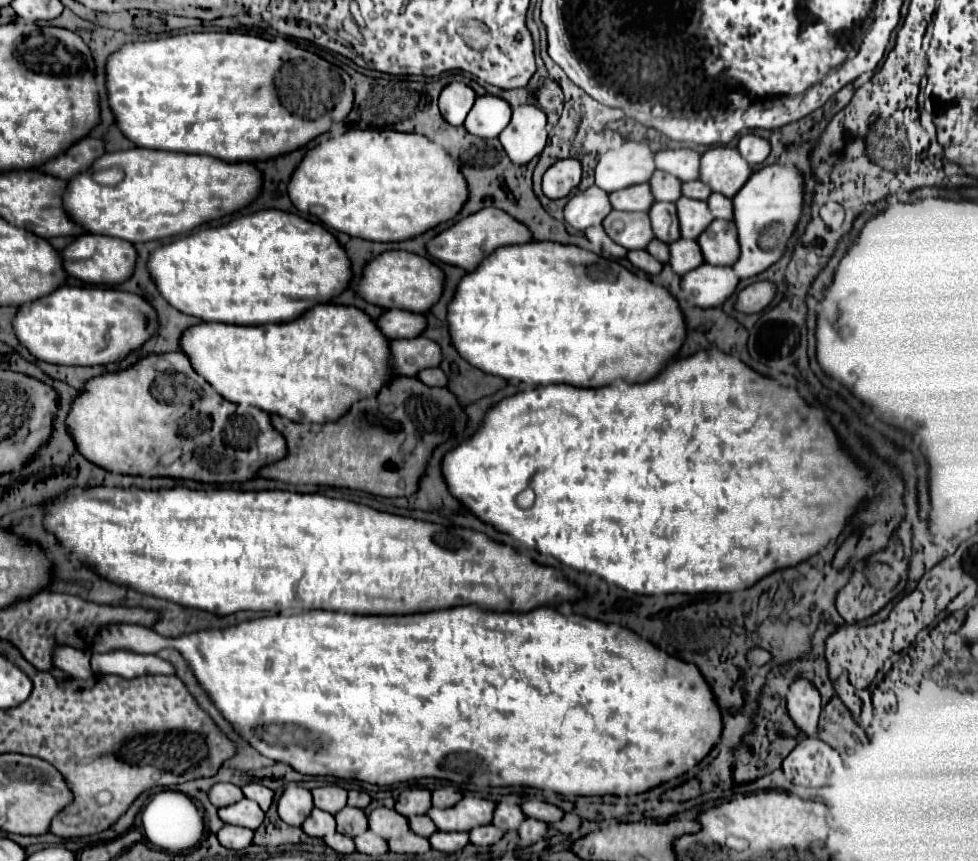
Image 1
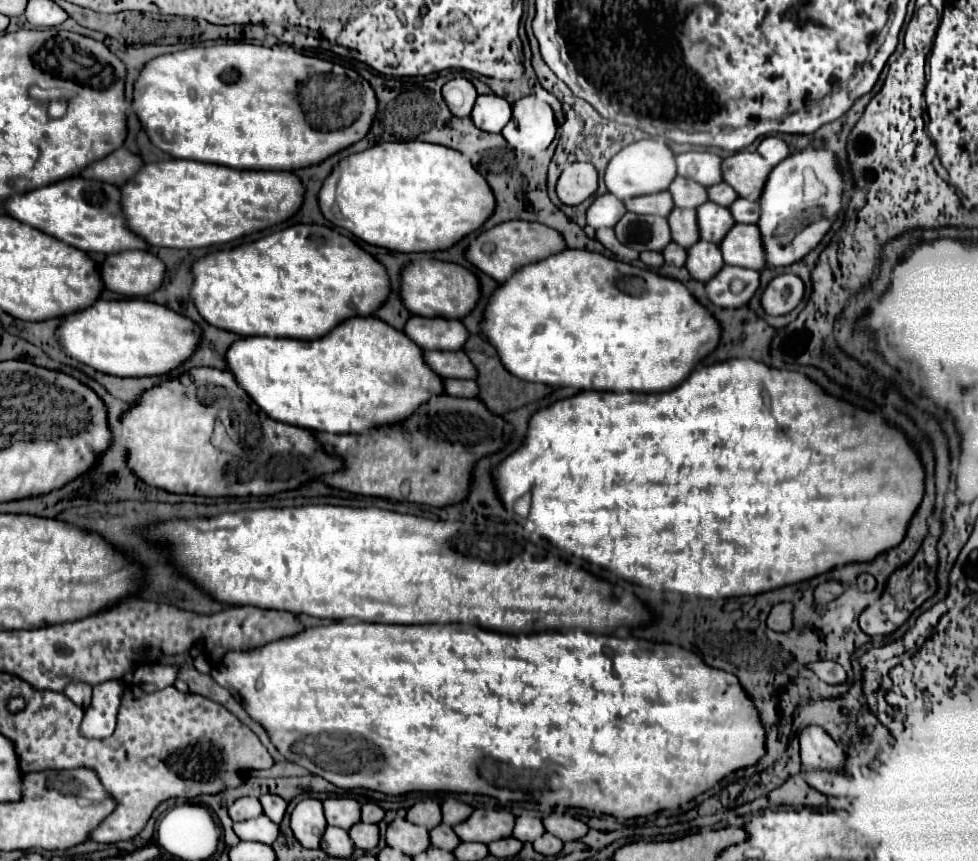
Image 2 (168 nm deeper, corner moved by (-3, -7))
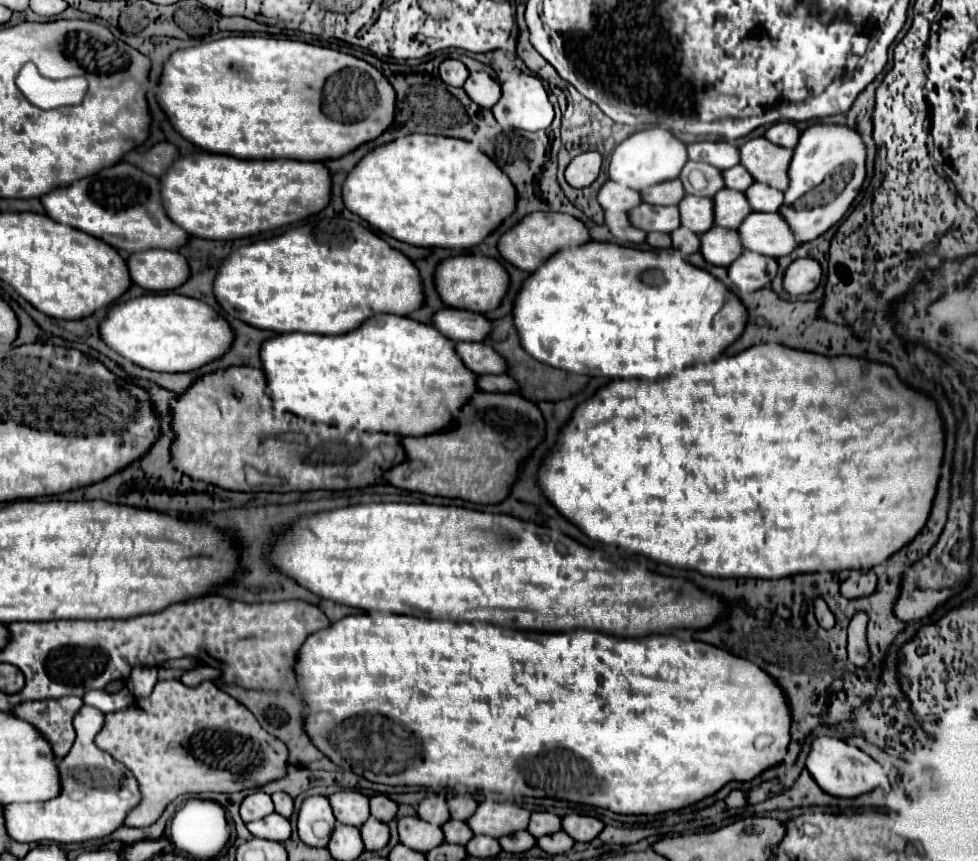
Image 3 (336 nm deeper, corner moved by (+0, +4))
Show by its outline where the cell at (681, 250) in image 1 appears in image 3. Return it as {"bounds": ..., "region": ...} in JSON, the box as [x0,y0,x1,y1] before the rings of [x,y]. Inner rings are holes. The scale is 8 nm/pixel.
{"bounds":[699,227,743,267],"region":[[[711,227],[707,233],[701,235],[699,251],[707,263],[727,267],[731,265],[731,261],[735,261],[735,257],[739,257],[743,249],[735,231]]]}

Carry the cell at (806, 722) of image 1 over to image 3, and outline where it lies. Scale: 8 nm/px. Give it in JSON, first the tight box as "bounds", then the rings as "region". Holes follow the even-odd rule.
{"bounds":[805,737,885,797],"region":[[[815,737],[805,765],[807,765],[807,771],[815,777],[815,781],[819,781],[819,787],[823,791],[827,791],[835,797],[857,797],[867,791],[873,791],[885,779],[881,765],[875,763],[871,757],[867,757],[867,771],[865,771],[865,767],[859,767],[859,771],[857,771],[857,763],[861,763],[859,751],[853,749],[853,753],[851,753],[851,745],[847,745],[845,741],[833,739],[833,737]],[[857,777],[859,777],[859,783],[857,783]]]}

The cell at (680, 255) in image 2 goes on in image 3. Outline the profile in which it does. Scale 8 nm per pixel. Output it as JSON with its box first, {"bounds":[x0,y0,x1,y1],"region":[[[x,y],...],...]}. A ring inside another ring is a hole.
{"bounds":[671,227,699,255],"region":[[[679,227],[671,233],[671,241],[673,241],[673,249],[681,251],[683,255],[691,255],[699,251],[699,235]]]}

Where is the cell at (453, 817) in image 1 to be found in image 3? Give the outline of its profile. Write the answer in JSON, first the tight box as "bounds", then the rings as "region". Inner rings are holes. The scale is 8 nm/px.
{"bounds":[467,803,531,839],"region":[[[479,803],[477,811],[467,819],[467,825],[475,835],[491,835],[495,839],[515,833],[527,827],[527,817],[531,813],[519,805],[511,803]]]}

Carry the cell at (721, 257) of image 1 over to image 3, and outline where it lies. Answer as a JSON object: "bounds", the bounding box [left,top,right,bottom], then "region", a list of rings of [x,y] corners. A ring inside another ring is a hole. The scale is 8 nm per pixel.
{"bounds":[737,213,797,257],"region":[[[749,213],[739,225],[737,233],[743,249],[753,253],[783,257],[797,249],[791,229],[777,213]]]}

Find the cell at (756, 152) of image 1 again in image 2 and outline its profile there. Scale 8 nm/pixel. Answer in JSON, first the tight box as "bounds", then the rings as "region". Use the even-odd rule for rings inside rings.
{"bounds":[758,136,790,166],"region":[[[768,136],[762,140],[762,144],[758,146],[758,152],[760,156],[770,164],[770,166],[776,166],[780,164],[784,158],[788,158],[790,150],[788,150],[788,144],[778,138],[778,136]]]}

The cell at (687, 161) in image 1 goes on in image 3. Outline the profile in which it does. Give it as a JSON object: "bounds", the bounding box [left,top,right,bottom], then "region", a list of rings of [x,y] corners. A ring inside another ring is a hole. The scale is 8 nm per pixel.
{"bounds":[687,141,739,171],"region":[[[725,141],[691,143],[687,145],[687,155],[689,155],[689,161],[703,161],[703,163],[717,167],[719,171],[731,169],[733,165],[739,163],[739,149]]]}

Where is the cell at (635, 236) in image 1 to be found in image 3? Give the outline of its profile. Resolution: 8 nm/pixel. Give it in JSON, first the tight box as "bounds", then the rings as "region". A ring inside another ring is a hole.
{"bounds":[629,203,679,233],"region":[[[641,203],[633,207],[629,213],[629,223],[635,229],[641,229],[645,233],[659,231],[659,233],[671,233],[679,227],[679,209],[677,207],[653,207],[649,203]]]}

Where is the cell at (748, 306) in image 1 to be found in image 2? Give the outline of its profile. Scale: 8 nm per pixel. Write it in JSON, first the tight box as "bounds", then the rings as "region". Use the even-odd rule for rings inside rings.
{"bounds":[762,272,804,316],"region":[[[786,272],[776,276],[768,284],[768,288],[762,294],[762,306],[766,314],[780,316],[792,312],[802,298],[804,298],[804,282],[796,274]]]}

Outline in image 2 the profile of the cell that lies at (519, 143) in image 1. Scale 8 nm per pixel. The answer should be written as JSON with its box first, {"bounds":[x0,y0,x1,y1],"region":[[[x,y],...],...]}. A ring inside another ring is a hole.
{"bounds":[502,96,558,156],"region":[[[524,96],[512,104],[512,118],[502,128],[502,136],[514,150],[536,156],[550,146],[556,128],[558,124],[550,104],[536,96]]]}

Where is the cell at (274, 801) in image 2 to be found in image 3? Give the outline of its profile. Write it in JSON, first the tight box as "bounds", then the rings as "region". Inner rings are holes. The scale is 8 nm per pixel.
{"bounds":[271,793,293,819],"region":[[[273,793],[271,799],[273,799],[273,805],[275,805],[275,811],[289,819],[291,813],[293,813],[293,799],[287,793]]]}

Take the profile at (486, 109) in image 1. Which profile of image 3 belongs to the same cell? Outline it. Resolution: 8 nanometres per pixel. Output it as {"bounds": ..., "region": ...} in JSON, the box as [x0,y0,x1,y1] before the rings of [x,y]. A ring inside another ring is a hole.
{"bounds":[463,73,501,109],"region":[[[471,73],[463,89],[471,97],[471,101],[483,109],[493,109],[493,105],[501,99],[499,83],[487,73]]]}

